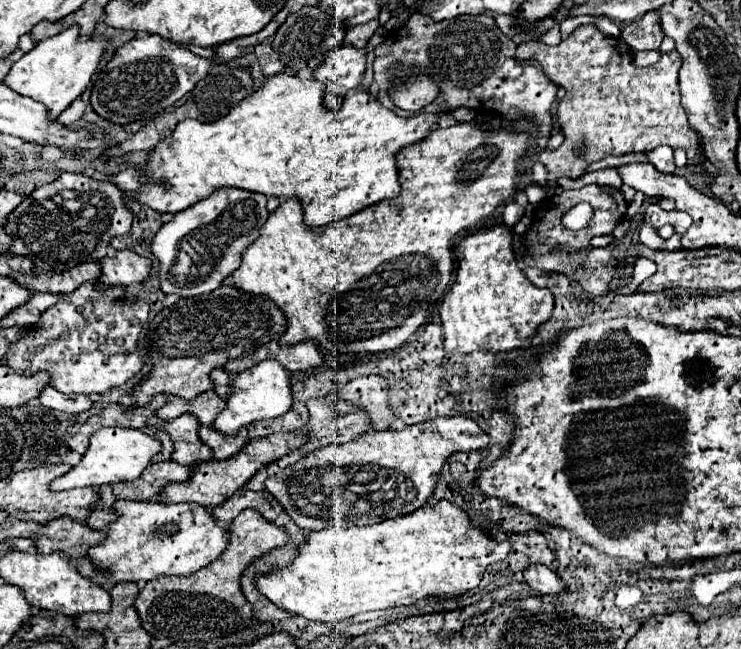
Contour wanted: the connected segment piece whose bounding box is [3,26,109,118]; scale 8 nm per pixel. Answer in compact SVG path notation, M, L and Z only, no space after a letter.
M71 26L51 38L37 42L31 52L11 66L3 82L17 94L45 104L49 108L49 116L57 118L77 96L85 92L107 52L107 46L109 38L89 38L87 42L81 42L79 26Z

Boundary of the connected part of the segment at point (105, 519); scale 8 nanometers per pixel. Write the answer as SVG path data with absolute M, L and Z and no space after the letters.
M97 504L95 510L93 510L93 514L87 518L87 526L91 526L93 530L101 530L101 528L105 528L107 524L115 522L117 516L115 516L115 512L113 512L111 508L113 508L113 506Z

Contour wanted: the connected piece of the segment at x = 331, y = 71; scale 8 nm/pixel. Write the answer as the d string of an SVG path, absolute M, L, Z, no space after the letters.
M339 44L335 50L331 50L325 60L321 62L321 66L313 72L313 78L317 78L319 82L325 84L325 104L327 108L331 110L339 110L341 108L341 102L343 102L343 96L351 90L351 88L357 88L363 80L363 74L365 74L365 48L355 48L351 44Z

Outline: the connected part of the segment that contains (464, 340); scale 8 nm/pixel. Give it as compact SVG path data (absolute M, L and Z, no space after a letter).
M501 224L465 236L455 246L455 258L457 258L457 278L447 296L443 298L439 310L439 318L443 322L443 332L445 332L445 352L469 354L473 350L487 350L491 354L501 354L524 348L526 343L533 340L537 328L551 318L555 304L553 304L553 294L549 290L533 286L517 266L509 228Z

